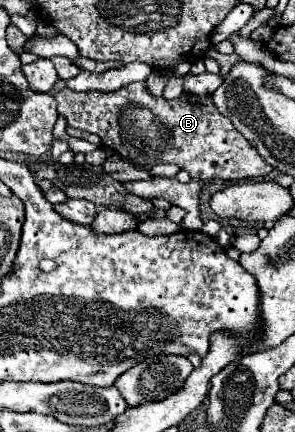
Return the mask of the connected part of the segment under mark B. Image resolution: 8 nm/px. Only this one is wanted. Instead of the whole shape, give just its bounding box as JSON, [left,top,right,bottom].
[55,81,273,181]

